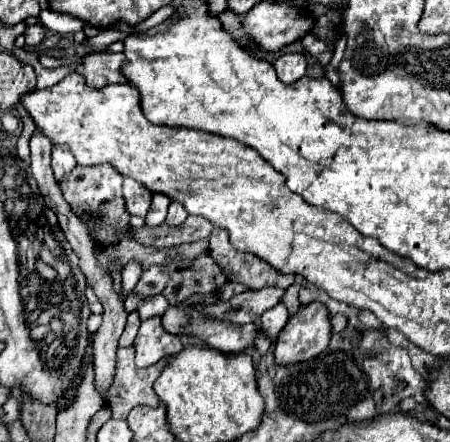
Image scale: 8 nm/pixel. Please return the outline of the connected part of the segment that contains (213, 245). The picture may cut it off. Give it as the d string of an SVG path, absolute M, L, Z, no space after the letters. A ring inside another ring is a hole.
M216 227L210 235L210 255L218 265L222 265L222 271L230 281L242 283L250 289L262 289L270 285L278 285L282 289L290 287L294 283L296 275L284 275L270 267L266 261L252 253L242 253L232 247L228 239L228 231Z

